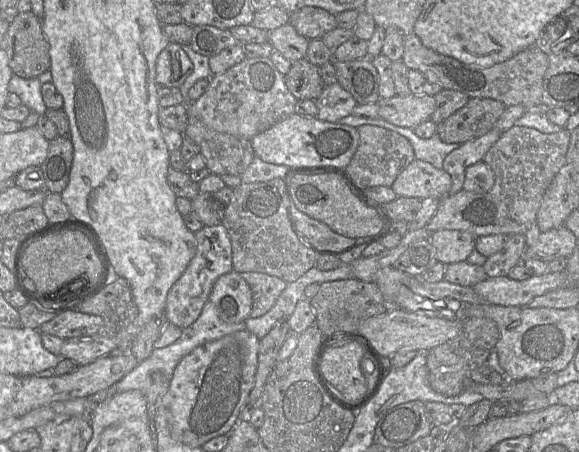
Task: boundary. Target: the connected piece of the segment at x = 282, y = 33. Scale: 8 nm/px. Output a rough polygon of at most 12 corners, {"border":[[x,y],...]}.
{"border":[[287,23],[268,31],[267,42],[293,62],[305,58],[309,39]]}

